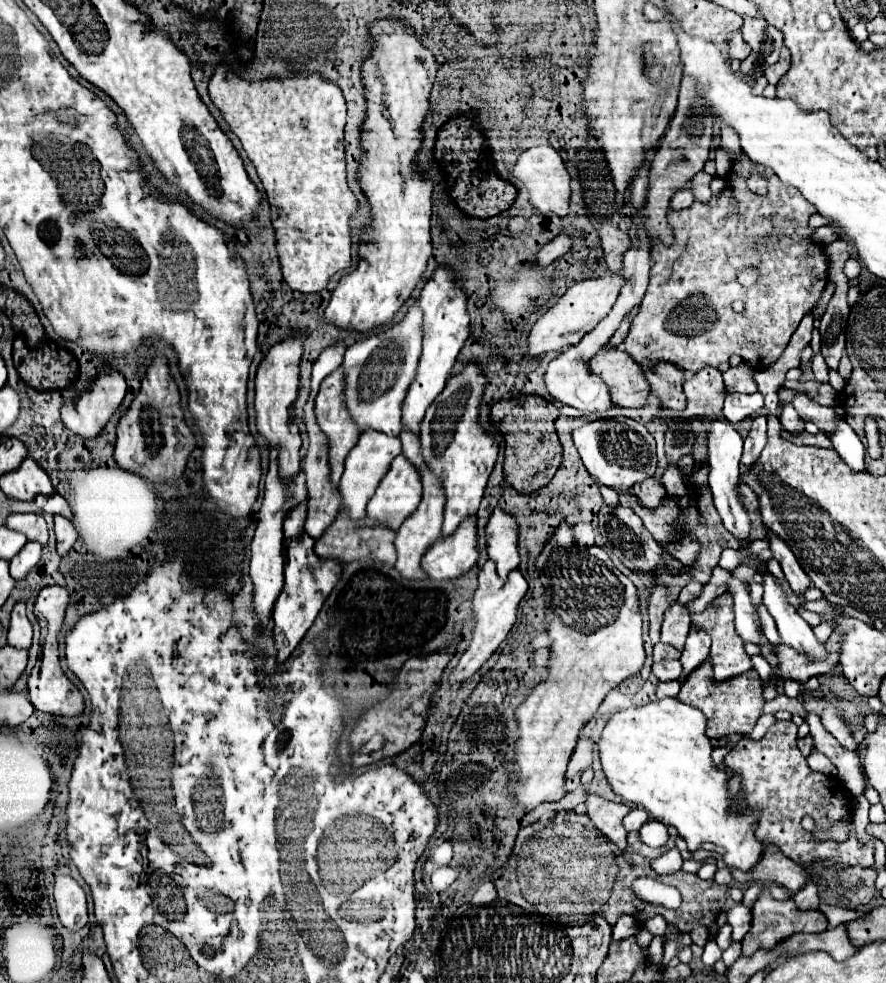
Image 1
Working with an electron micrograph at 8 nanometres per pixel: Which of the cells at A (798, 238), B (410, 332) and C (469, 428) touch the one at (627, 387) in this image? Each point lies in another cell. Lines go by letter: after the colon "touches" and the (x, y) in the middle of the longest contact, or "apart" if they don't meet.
A: touches (631, 356)
B: apart
C: apart

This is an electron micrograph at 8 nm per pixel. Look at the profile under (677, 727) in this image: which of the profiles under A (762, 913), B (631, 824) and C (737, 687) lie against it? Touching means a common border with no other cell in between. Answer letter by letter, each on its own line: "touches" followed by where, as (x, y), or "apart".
A: apart
B: touches (645, 810)
C: touches (698, 710)

